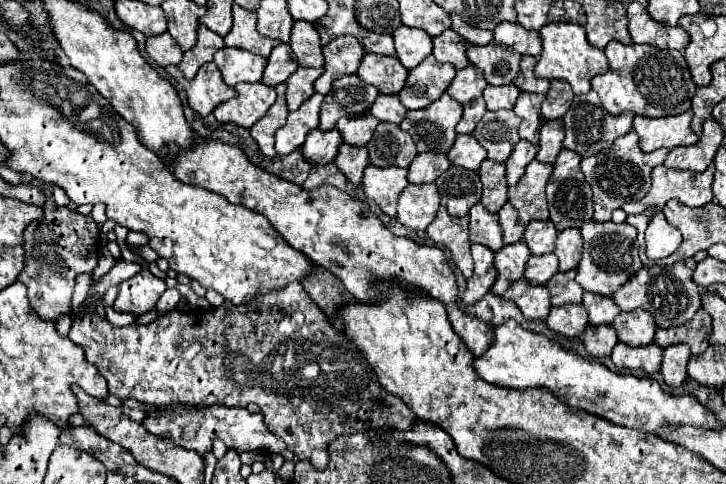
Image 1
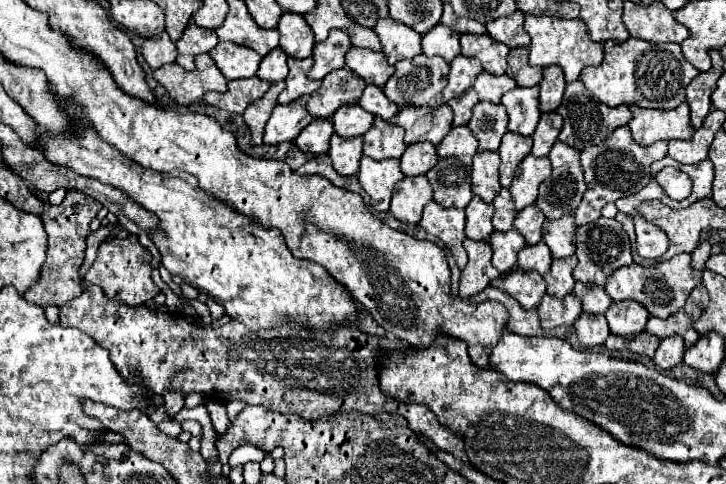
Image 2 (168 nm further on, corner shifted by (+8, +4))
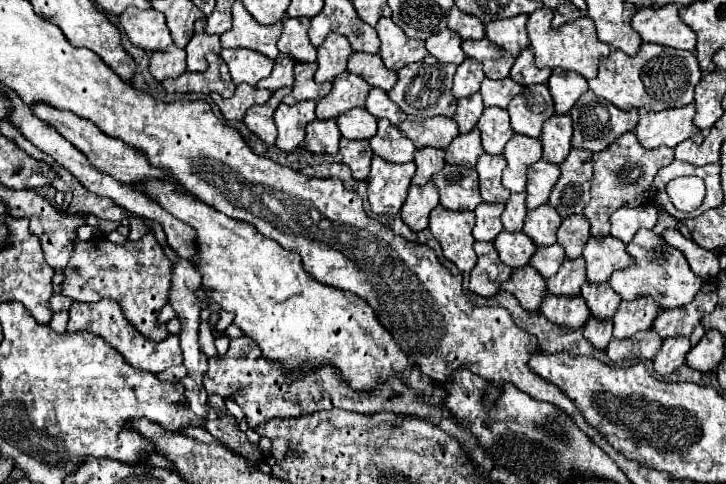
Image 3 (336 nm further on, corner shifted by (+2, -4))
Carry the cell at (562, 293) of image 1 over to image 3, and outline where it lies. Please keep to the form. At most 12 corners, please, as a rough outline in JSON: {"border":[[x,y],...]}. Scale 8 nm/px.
{"border":[[584,257],[566,259],[546,283],[556,295],[580,295]]}

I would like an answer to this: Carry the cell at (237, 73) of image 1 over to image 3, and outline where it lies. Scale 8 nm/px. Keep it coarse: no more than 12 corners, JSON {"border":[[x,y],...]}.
{"border":[[222,49],[236,85],[268,77],[274,59],[250,49]]}

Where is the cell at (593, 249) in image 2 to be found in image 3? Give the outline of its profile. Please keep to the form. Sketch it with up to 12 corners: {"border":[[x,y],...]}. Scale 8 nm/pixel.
{"border":[[590,237],[584,247],[590,283],[632,265],[616,237]]}

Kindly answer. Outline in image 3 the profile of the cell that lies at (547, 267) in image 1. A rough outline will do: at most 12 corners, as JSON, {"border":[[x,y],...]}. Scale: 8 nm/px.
{"border":[[556,243],[538,247],[530,265],[544,279],[560,269],[566,259],[564,249]]}

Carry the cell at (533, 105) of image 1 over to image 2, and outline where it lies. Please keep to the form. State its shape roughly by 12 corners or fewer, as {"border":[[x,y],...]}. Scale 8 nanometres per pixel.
{"border":[[538,87],[502,95],[508,131],[530,137],[540,119]]}

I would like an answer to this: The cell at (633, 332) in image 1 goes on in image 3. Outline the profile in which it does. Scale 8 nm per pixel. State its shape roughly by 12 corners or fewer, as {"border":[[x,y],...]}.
{"border":[[650,295],[620,301],[614,337],[650,329],[660,307]]}

